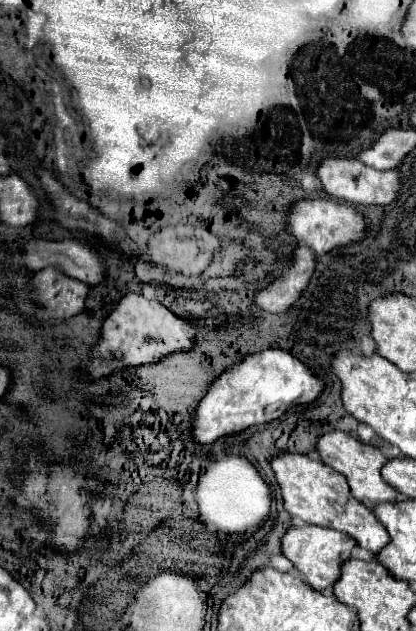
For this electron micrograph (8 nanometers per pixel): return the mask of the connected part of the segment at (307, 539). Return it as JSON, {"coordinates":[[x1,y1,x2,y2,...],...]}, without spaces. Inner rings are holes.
{"coordinates":[[302,525,302,527,292,527,284,535,282,553,294,563,294,567,302,573,302,577,308,585,312,585,318,591,324,591,340,579,340,567,350,557,352,549,356,545,358,543,354,543,354,537,350,537,346,533,318,527,318,525]]}

